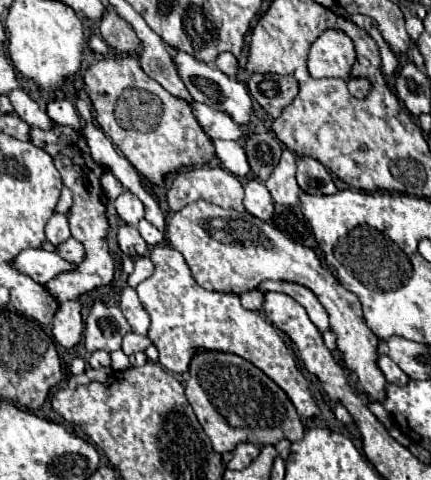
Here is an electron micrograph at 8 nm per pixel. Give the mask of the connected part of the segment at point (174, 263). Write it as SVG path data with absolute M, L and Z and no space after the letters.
M155 247L149 255L155 271L149 279L139 283L137 293L143 307L151 315L149 339L159 351L159 363L171 373L185 373L195 351L231 351L259 367L273 379L291 399L297 415L303 419L319 415L319 407L311 397L309 383L299 371L295 357L289 353L281 333L259 313L243 309L237 295L207 291L195 283L183 255L171 247Z

